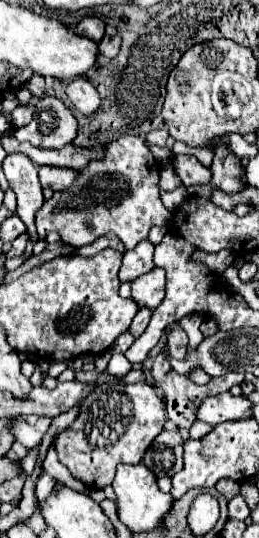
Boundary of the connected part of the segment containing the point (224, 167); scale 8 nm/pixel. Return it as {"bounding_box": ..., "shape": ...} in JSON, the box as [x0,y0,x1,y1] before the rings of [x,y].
{"bounding_box":[190,141,240,199],"shape":[[[222,141],[214,147],[214,161],[210,165],[212,179],[206,185],[190,187],[190,195],[198,195],[210,199],[212,189],[224,189],[224,193],[240,191],[240,159],[230,151],[230,147]]]}

